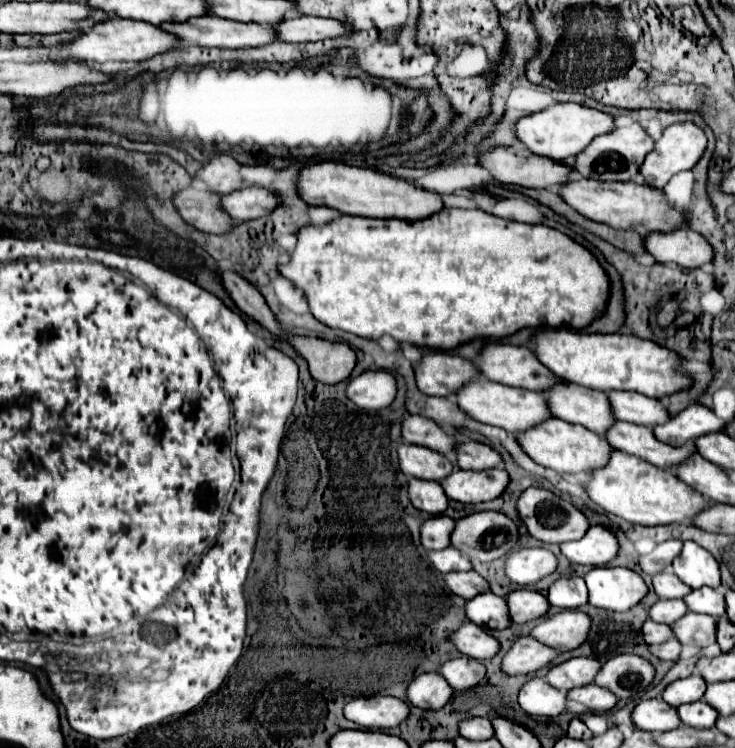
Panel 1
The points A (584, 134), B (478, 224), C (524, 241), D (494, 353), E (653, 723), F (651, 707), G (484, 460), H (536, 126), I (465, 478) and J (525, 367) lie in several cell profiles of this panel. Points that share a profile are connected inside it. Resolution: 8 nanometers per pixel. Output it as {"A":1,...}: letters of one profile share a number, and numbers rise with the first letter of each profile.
{"A":1,"B":2,"C":2,"D":3,"E":4,"F":4,"G":5,"H":1,"I":6,"J":3}

